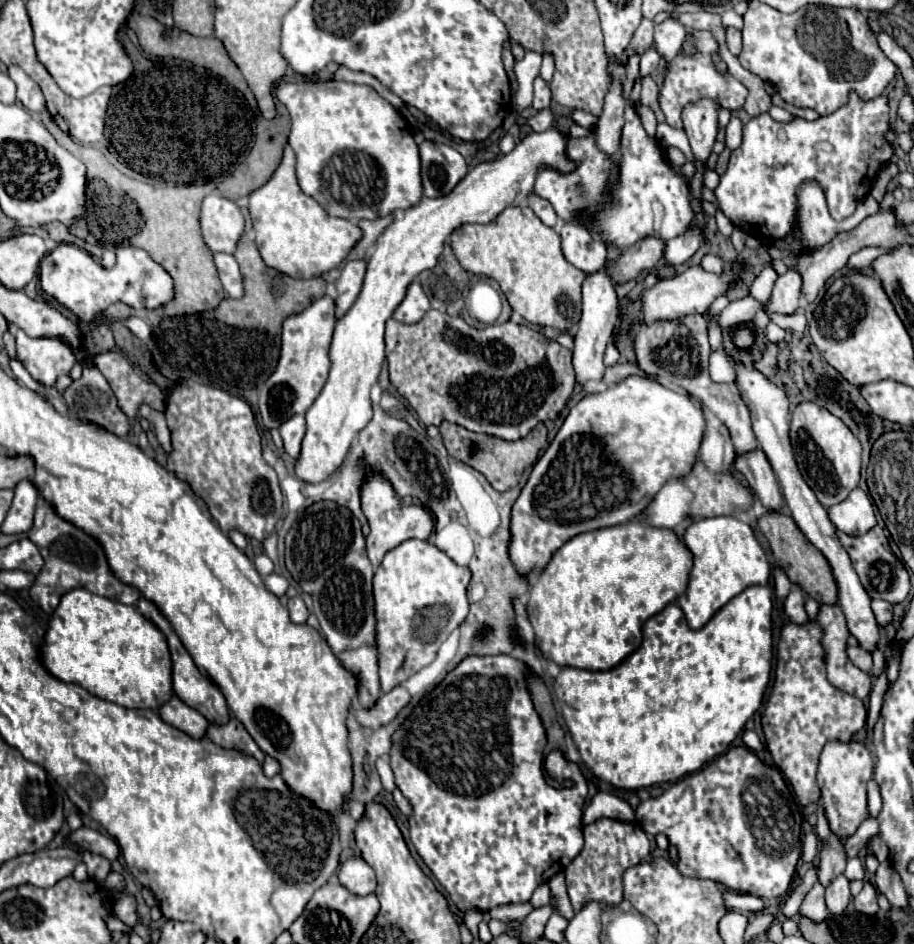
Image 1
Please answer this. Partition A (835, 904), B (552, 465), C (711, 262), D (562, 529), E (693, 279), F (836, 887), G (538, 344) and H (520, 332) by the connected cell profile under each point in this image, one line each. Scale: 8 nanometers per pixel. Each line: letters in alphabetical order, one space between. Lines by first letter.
A F
B D
C
E
G H

